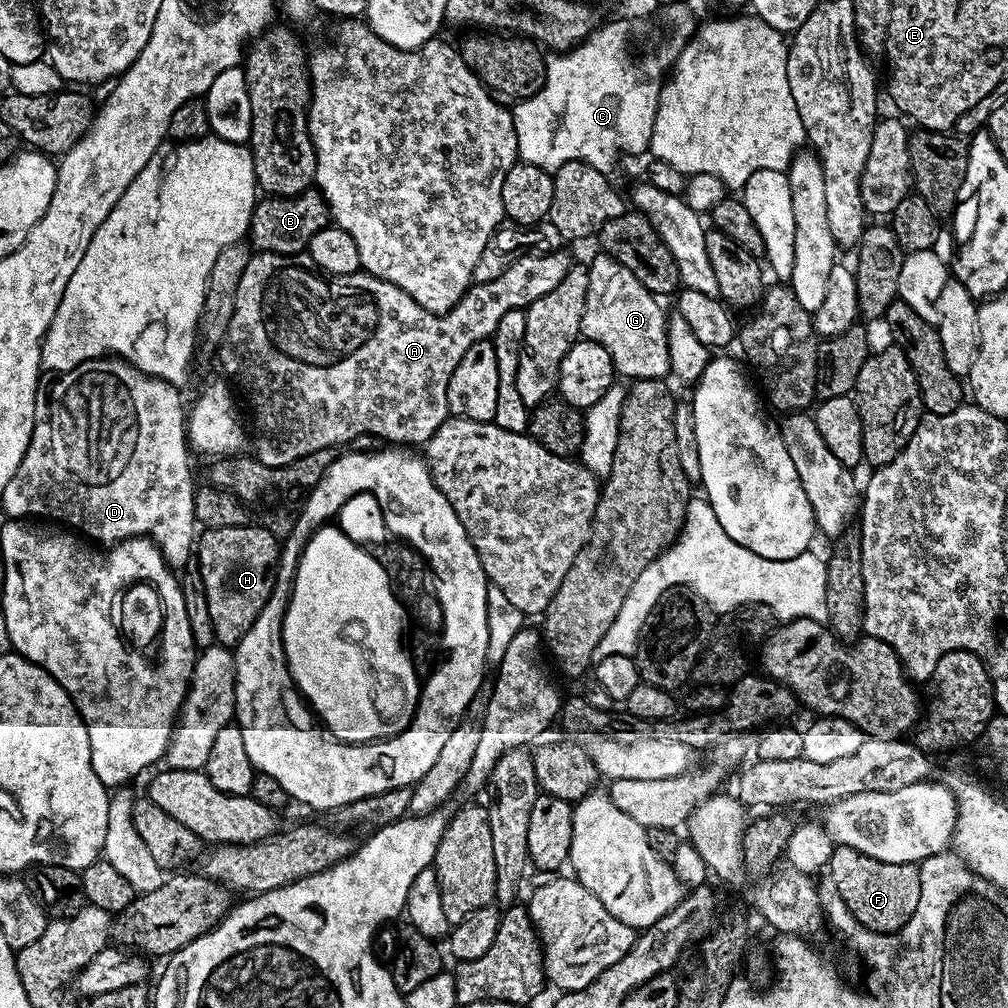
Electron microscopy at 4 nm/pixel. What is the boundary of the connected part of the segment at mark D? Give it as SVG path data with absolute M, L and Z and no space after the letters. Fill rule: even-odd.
M111 355L98 360L87 360L74 366L69 372L61 372L55 377L53 384L41 383L36 394L34 410L34 430L30 438L30 446L14 474L10 478L10 486L2 494L4 500L4 516L8 518L32 518L28 516L45 516L48 520L61 520L61 525L75 530L79 535L100 546L119 544L121 540L133 538L150 538L160 549L168 567L182 570L187 560L194 556L194 541L198 536L198 521L194 510L194 483L192 484L192 468L188 465L190 445L186 439L186 404L180 401L181 389L174 384L159 380L156 376L147 376L140 372L127 360L113 358Z

